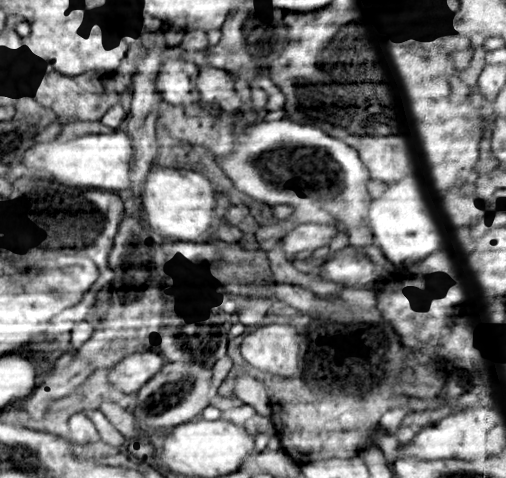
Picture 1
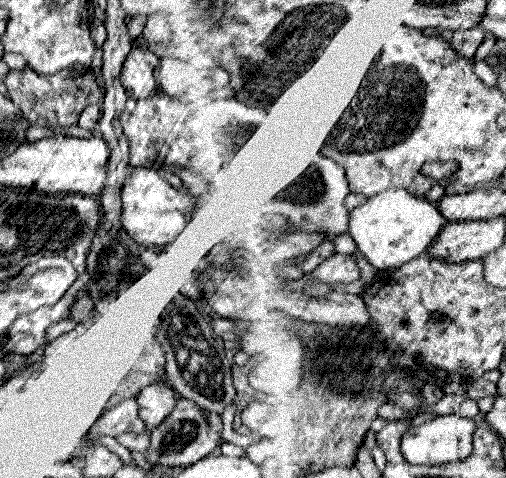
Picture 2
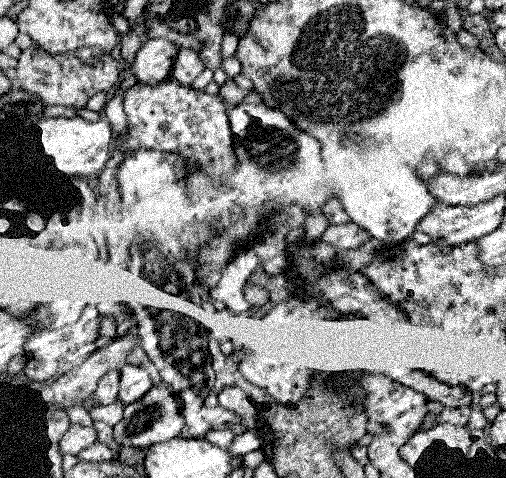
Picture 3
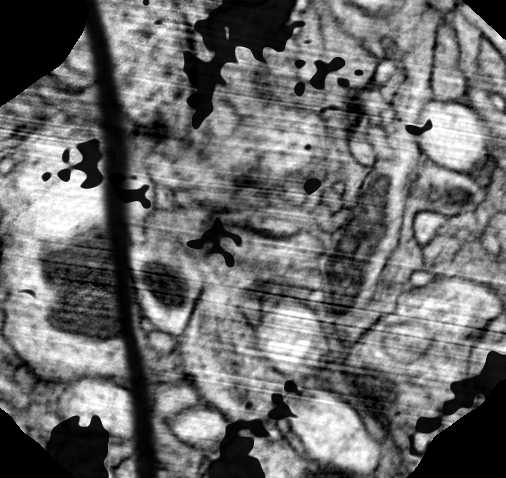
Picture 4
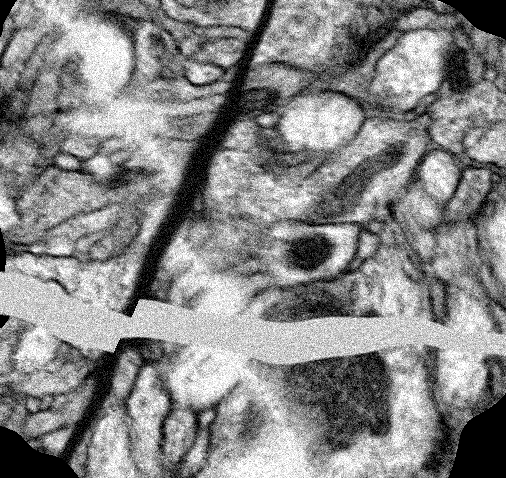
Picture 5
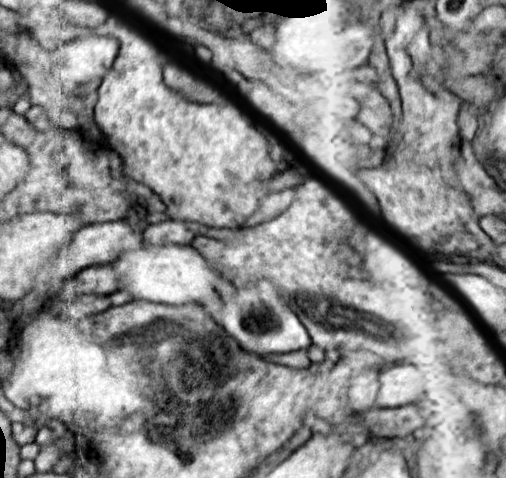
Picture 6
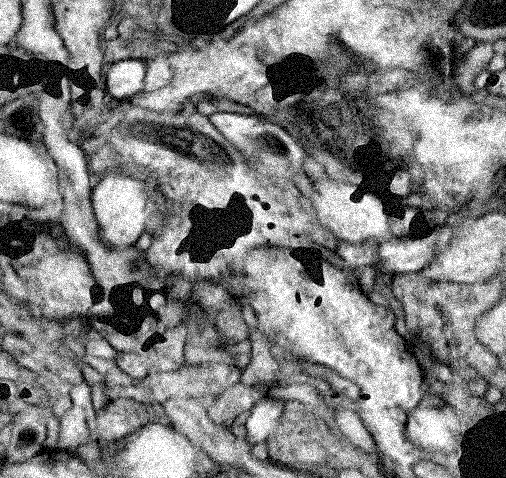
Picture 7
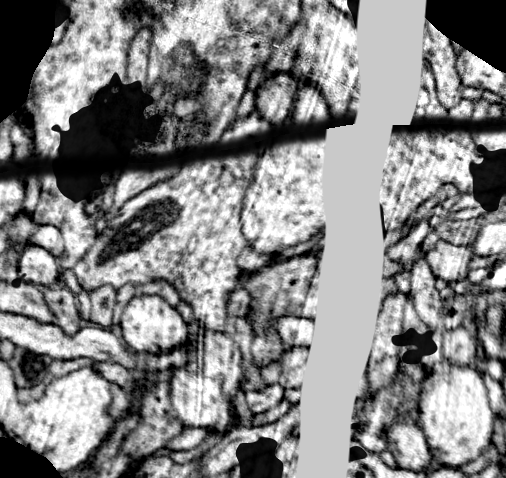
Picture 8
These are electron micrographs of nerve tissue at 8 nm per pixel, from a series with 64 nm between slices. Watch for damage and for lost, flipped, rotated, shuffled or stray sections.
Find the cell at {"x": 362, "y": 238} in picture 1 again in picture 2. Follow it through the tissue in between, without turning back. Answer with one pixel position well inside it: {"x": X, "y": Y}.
{"x": 344, "y": 244}

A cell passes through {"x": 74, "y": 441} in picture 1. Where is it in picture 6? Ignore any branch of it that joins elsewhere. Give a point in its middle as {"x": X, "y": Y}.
{"x": 426, "y": 58}

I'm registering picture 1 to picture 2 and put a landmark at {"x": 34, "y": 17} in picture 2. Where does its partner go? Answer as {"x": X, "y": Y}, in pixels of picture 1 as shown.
{"x": 59, "y": 18}

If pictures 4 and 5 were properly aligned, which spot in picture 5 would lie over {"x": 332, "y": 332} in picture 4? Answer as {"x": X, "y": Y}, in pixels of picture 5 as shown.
{"x": 302, "y": 95}

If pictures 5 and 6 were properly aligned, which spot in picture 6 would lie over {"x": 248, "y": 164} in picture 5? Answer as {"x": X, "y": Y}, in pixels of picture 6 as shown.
{"x": 319, "y": 230}

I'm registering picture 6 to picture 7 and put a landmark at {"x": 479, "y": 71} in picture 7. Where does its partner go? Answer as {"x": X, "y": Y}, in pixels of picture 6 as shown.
{"x": 47, "y": 442}

